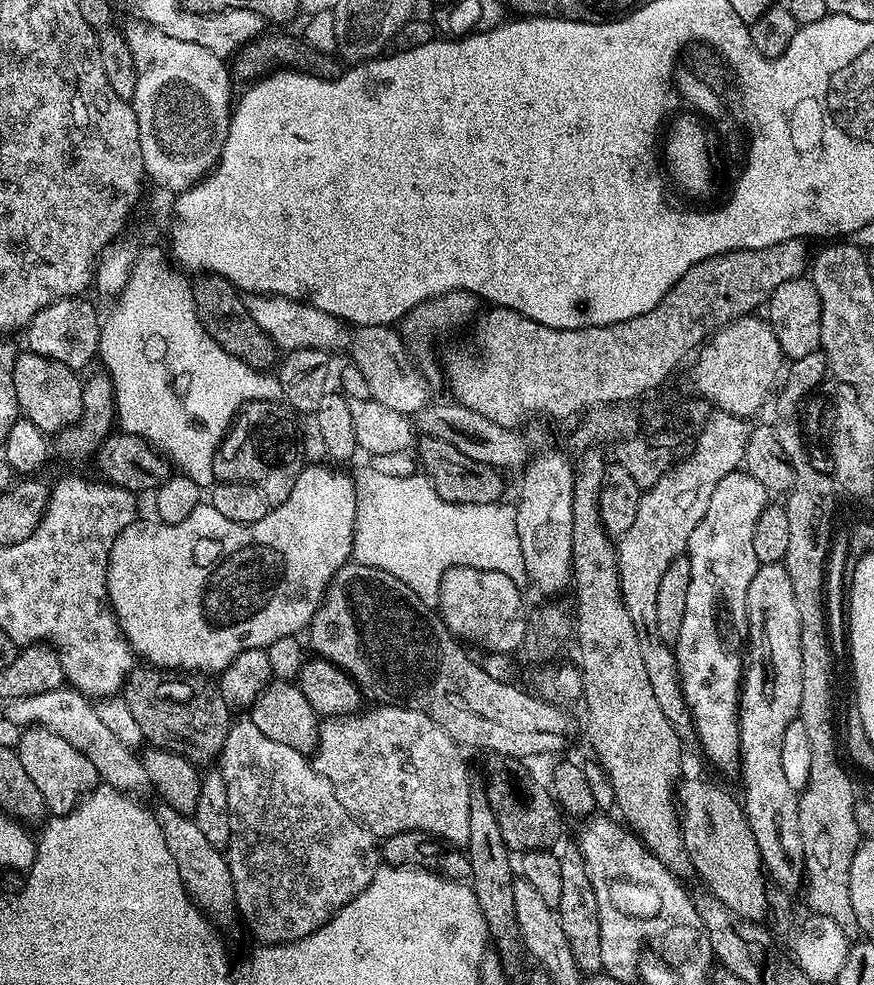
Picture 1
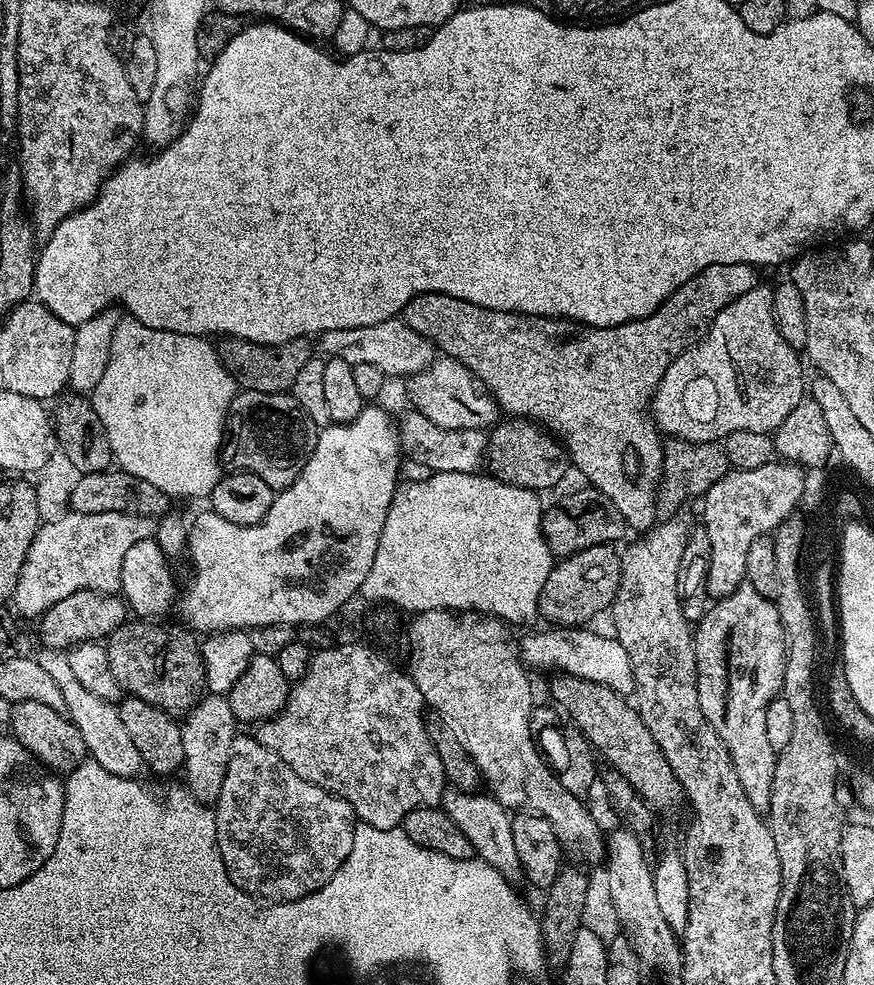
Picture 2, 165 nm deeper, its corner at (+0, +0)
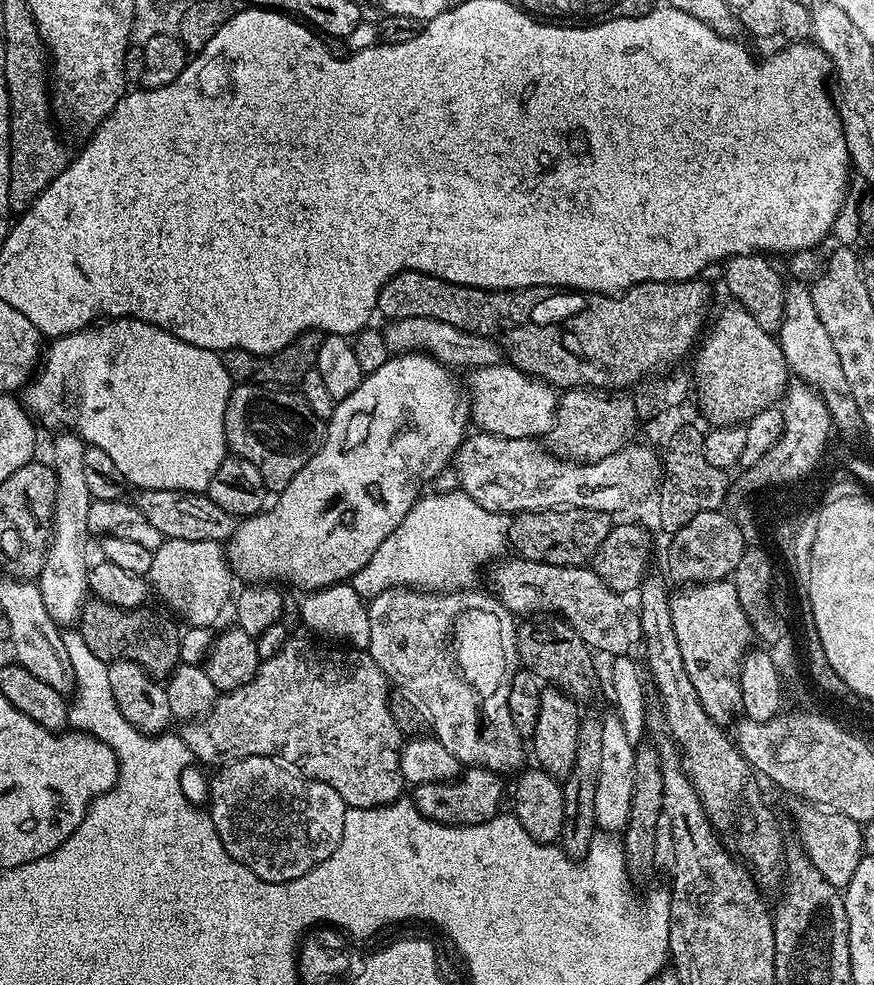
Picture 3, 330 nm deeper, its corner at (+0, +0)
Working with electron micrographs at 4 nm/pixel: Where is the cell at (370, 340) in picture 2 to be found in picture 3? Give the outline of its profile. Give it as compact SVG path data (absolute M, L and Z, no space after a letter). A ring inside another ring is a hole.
M402 318L391 321L387 327L383 329L384 341L389 353L392 354L423 352L452 370L457 370L456 368L475 370L494 366L502 360L500 347L495 340L489 336L479 336L473 332L458 330L458 326L450 326L450 322L438 322L434 318Z

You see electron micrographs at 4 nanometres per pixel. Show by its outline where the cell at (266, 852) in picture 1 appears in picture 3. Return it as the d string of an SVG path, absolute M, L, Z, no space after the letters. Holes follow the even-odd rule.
M271 756L232 760L217 772L220 773L216 777L213 775L210 780L212 821L230 858L254 870L258 878L266 882L290 882L294 878L302 878L302 874L310 874L314 866L326 862L326 858L330 858L330 854L338 850L344 837L346 805L334 786L311 780Z

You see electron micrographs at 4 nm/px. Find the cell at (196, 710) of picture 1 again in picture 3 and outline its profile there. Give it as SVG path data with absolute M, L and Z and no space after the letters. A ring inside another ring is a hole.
M92 598L80 611L78 630L86 646L90 646L90 650L94 650L98 658L109 662L113 660L138 662L138 666L145 668L152 676L167 678L181 663L180 637L182 635L181 629L179 627L176 629L177 621L169 619L151 612L148 606L115 608L104 600Z

